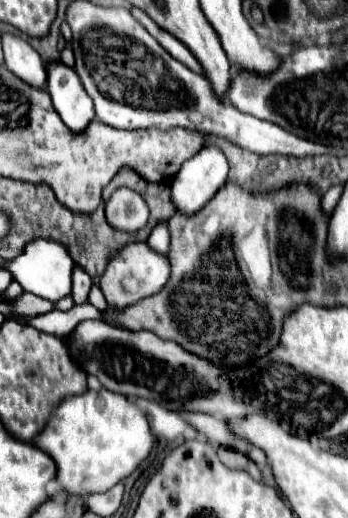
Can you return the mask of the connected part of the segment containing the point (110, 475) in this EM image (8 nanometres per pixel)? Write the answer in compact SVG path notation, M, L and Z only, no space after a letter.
M107 388L65 398L53 412L53 422L41 432L41 438L33 440L33 444L53 456L57 462L57 480L71 494L109 490L151 454L155 442L149 418L137 402Z

